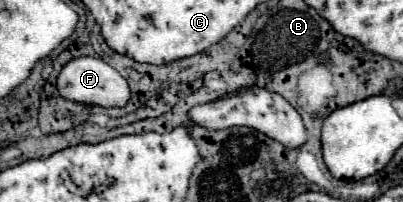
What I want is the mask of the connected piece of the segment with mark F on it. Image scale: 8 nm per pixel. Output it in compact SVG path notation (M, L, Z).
M82 56L82 58L74 58L70 60L60 76L58 76L58 90L60 96L72 102L80 102L80 104L88 104L88 106L104 106L104 108L122 108L128 104L130 100L130 88L126 78L122 78L112 66L108 66L104 60L100 58L90 58L90 56Z

